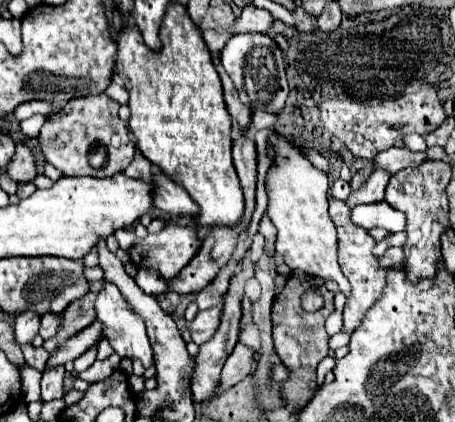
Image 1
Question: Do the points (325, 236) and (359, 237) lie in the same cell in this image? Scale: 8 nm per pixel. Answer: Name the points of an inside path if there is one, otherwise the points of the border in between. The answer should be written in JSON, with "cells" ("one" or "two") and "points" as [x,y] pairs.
{"cells":"two","points":[[330,197],[328,211],[331,220],[335,223],[338,238],[338,263],[343,274],[351,283],[352,288],[352,294],[347,301]]}

